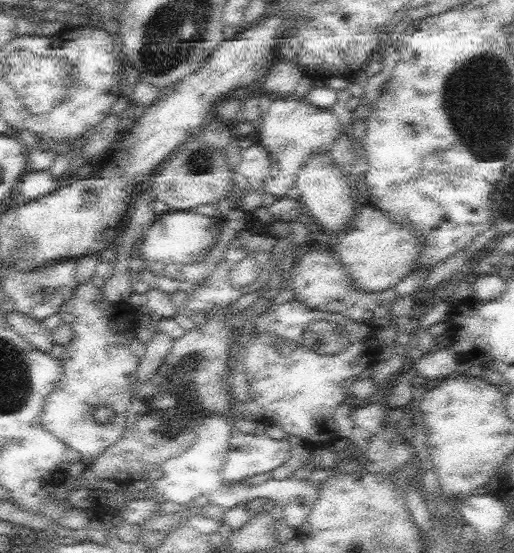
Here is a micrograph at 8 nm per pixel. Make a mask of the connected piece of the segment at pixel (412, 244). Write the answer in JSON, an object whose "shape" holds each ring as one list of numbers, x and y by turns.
{"shape":[[361,207,353,219,353,225,343,233,337,247,331,251,343,265,351,283,367,295,387,291,401,279,409,277,417,259,421,257,421,239,411,227,399,227,377,207]]}

